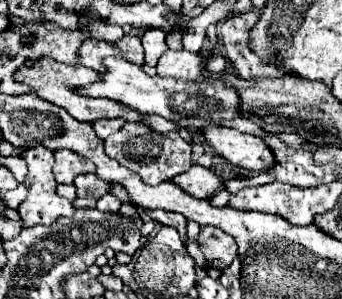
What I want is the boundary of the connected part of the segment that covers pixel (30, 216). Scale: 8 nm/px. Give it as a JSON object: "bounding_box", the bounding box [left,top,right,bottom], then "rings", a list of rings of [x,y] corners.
{"bounding_box":[17,146,75,228],"rings":[[[33,146],[33,148],[25,148],[21,158],[27,164],[27,176],[25,176],[23,184],[29,188],[27,198],[17,208],[23,228],[29,228],[33,224],[53,224],[61,216],[73,216],[75,208],[71,206],[71,202],[57,196],[57,192],[55,192],[57,182],[53,178],[53,152],[47,150],[45,146]]]}

